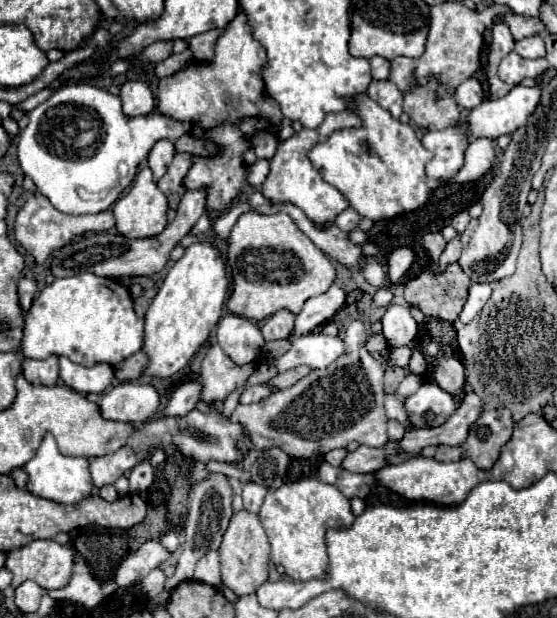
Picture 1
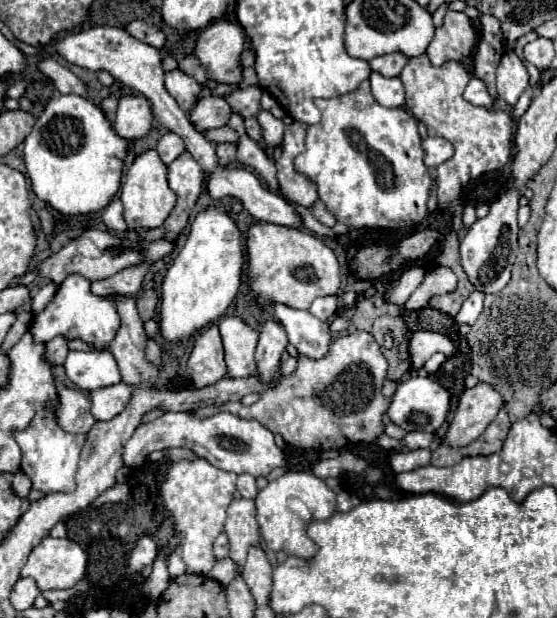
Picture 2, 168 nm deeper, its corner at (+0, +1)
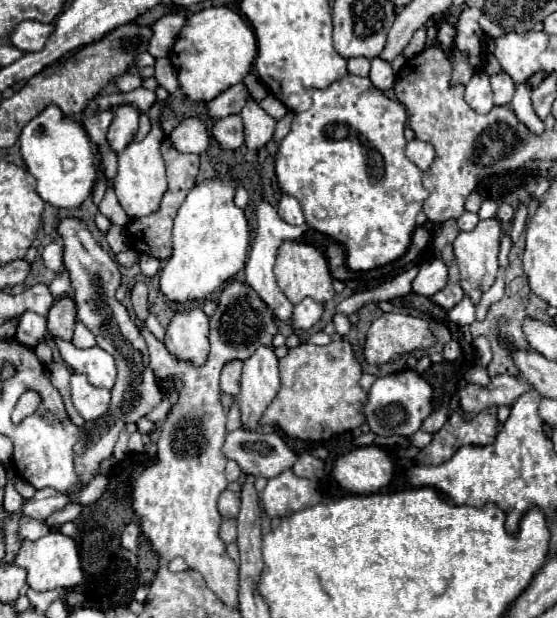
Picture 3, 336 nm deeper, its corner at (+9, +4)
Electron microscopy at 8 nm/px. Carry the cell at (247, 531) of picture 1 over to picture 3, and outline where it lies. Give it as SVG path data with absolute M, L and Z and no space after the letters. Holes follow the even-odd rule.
M225 489L225 491L221 493L219 503L217 503L219 513L223 515L223 519L237 517L237 513L239 513L239 505L241 505L241 497L239 497L239 493L233 493L233 491L229 491L229 489Z

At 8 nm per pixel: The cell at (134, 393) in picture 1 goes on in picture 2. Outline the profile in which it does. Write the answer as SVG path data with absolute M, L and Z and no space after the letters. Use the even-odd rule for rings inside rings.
M118 382L110 388L100 388L98 392L92 392L90 394L92 416L96 420L112 420L128 406L132 392L134 392L134 388L124 382Z

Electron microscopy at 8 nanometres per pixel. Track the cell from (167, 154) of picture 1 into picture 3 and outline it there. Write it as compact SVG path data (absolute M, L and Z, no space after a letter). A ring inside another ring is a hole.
M187 117L183 119L173 133L169 133L171 143L183 153L203 153L211 145L211 133L203 119Z

